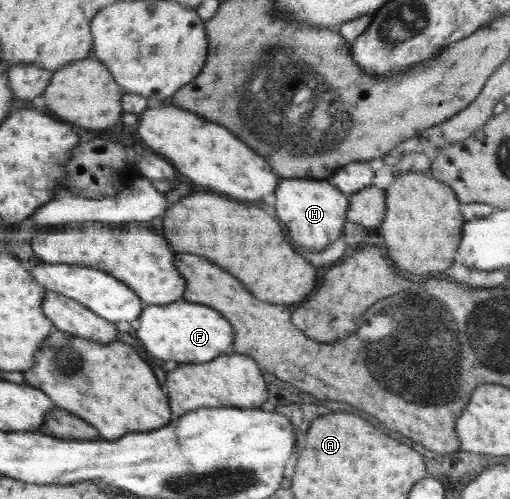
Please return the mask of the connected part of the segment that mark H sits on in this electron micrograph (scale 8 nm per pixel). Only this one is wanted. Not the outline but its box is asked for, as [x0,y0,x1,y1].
[276,180,350,252]

